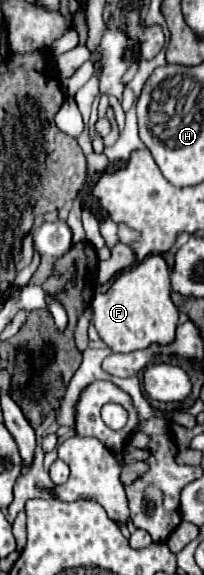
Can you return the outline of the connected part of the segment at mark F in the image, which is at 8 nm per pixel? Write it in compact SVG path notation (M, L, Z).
M150 255L124 269L106 293L96 293L92 299L94 327L100 339L116 353L146 349L152 343L170 343L178 325L178 309L172 303L171 292L169 266L162 255Z

